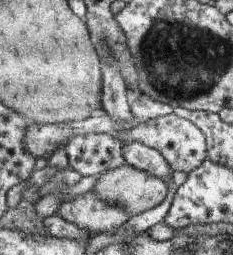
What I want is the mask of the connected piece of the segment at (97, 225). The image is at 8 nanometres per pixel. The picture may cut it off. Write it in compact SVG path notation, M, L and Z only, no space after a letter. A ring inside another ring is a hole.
M91 191L61 203L57 213L69 222L76 222L76 225L88 233L88 237L104 231L111 232L130 219L126 210L104 203Z

